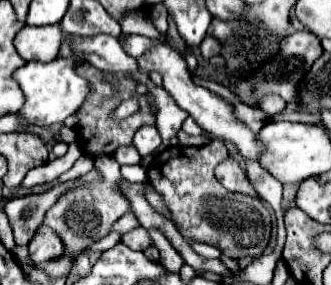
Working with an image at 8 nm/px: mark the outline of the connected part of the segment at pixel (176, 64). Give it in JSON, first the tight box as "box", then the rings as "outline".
{"box":[137,44,265,162],"outline":[[[157,44],[157,46],[151,48],[147,54],[143,54],[143,56],[137,60],[137,64],[139,64],[139,68],[141,68],[143,72],[151,72],[151,70],[161,72],[161,76],[163,76],[163,88],[175,98],[175,102],[177,102],[183,110],[187,110],[187,112],[195,118],[195,122],[197,122],[207,134],[211,134],[213,138],[219,138],[219,140],[229,140],[229,142],[233,142],[245,162],[259,162],[259,156],[265,152],[265,146],[257,142],[257,134],[255,134],[247,124],[243,124],[243,122],[237,118],[235,108],[233,108],[233,104],[231,104],[229,100],[225,100],[225,98],[213,94],[211,90],[207,90],[207,88],[203,88],[203,86],[191,82],[191,74],[189,74],[189,70],[187,70],[185,60],[179,56],[179,52],[175,52],[175,50],[169,48],[167,44]]]}

